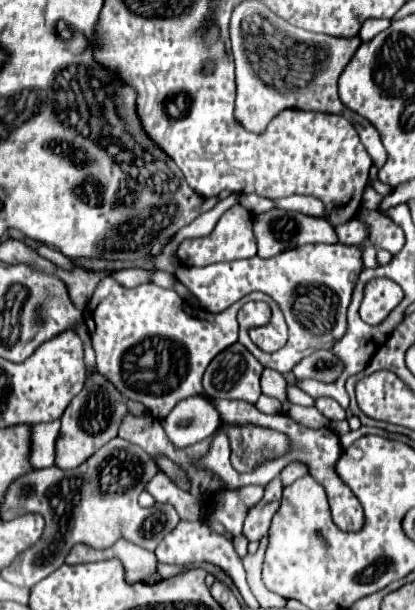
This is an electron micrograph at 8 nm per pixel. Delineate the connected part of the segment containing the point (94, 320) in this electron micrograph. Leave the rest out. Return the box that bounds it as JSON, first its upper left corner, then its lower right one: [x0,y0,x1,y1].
[84,276,288,420]

